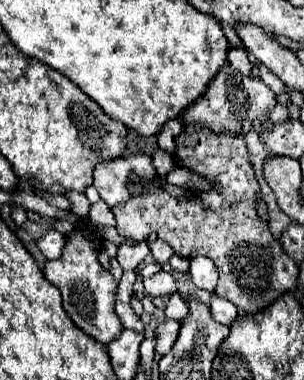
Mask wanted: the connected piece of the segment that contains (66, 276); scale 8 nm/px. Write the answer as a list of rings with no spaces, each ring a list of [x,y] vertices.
[[[79,219],[73,235],[65,241],[65,251],[61,253],[61,259],[47,261],[43,265],[43,277],[55,285],[63,295],[63,309],[69,313],[73,323],[91,335],[93,339],[107,345],[119,333],[123,331],[123,325],[113,311],[113,301],[117,293],[117,283],[111,273],[107,273],[99,263],[99,251],[101,251],[101,235],[95,231],[93,223],[87,219]]]

